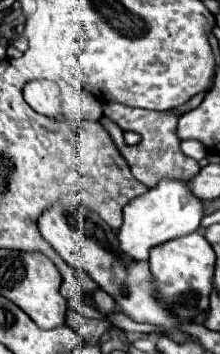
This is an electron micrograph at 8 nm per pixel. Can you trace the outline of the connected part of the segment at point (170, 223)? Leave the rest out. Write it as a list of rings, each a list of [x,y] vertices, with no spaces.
[[[164,179],[156,189],[150,189],[148,193],[132,199],[124,207],[124,223],[118,231],[118,243],[126,257],[130,257],[132,261],[148,261],[148,251],[152,247],[200,229],[204,205],[190,193],[186,183],[188,181]]]

